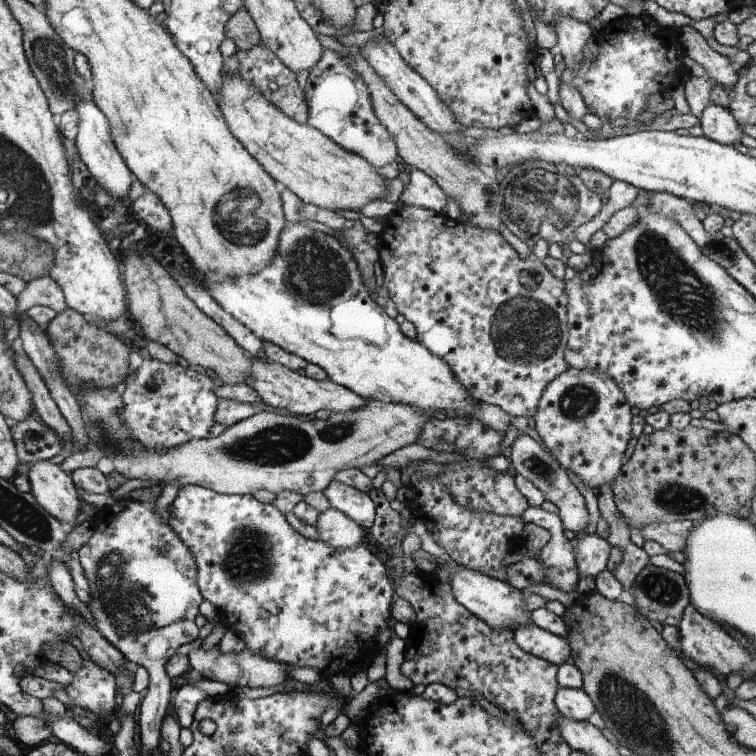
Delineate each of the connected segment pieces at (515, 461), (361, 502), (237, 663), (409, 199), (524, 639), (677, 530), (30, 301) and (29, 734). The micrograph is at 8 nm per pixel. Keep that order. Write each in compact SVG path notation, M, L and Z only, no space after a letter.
M520 435L512 445L512 454L509 460L514 465L517 474L521 474L529 480L542 492L545 500L556 504L559 510L559 516L563 522L563 530L572 530L580 532L588 524L588 510L582 494L576 489L576 486L570 481L564 467L532 439L529 435Z
M334 479L323 493L332 508L343 512L362 528L373 526L376 504L368 493L345 485L337 479Z
M201 646L198 650L192 650L189 655L189 665L193 672L209 682L218 681L227 684L231 689L238 686L248 688L270 688L289 680L288 672L291 668L279 662L255 655L250 649L245 648L239 653L223 653L217 646L210 650L204 650Z
M412 169L410 181L403 188L397 202L398 207L418 207L440 213L447 203L447 194L438 183L424 171Z
M533 622L519 627L514 633L516 644L519 644L524 652L532 653L535 657L552 664L560 666L571 656L571 648L567 641L536 626Z
M683 520L671 523L652 523L638 528L644 539L655 540L671 551L684 551L688 535L691 533L694 521Z
M50 276L28 281L24 290L16 297L22 312L36 305L49 306L57 313L68 308L62 287Z
M26 715L18 717L8 730L25 748L35 747L48 741L53 735L53 728L44 717Z

